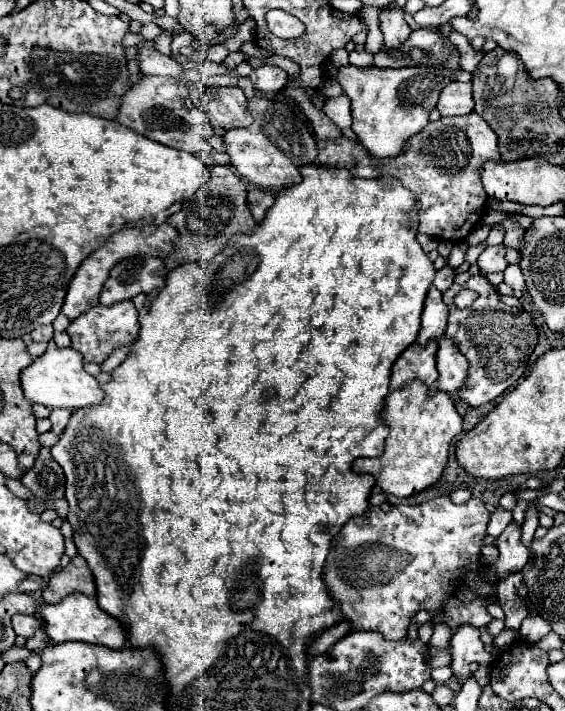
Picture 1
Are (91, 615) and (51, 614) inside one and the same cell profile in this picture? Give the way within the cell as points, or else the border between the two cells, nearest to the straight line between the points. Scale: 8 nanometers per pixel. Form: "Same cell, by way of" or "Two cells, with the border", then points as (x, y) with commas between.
Same cell, by way of (71, 606)

